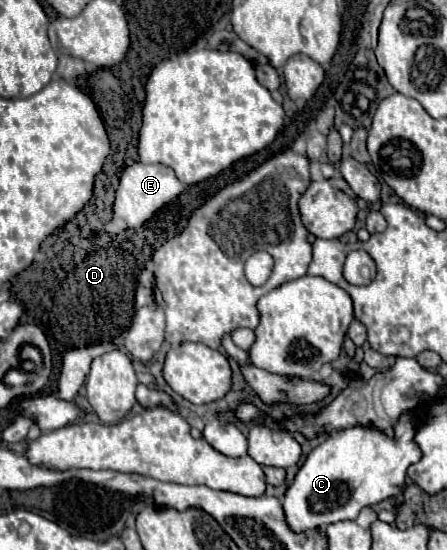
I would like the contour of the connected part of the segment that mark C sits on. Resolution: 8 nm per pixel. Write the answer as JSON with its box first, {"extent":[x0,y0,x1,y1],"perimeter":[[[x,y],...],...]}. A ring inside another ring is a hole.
{"extent":[282,413,422,533],"perimeter":[[[412,413],[402,415],[394,439],[382,435],[374,427],[352,427],[332,433],[324,443],[314,447],[282,499],[288,527],[294,533],[304,533],[322,525],[352,521],[362,507],[398,495],[406,485],[406,469],[422,457],[418,445],[412,441],[418,421],[420,417]]]}

